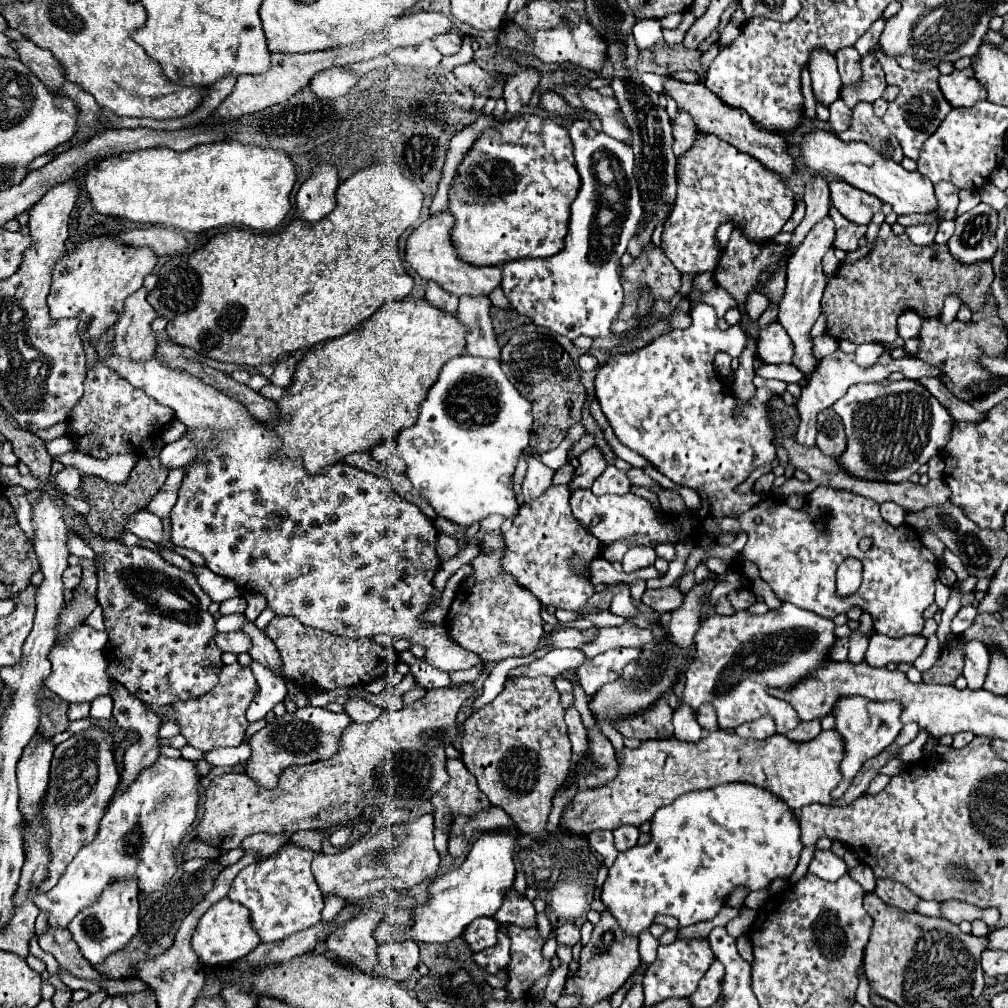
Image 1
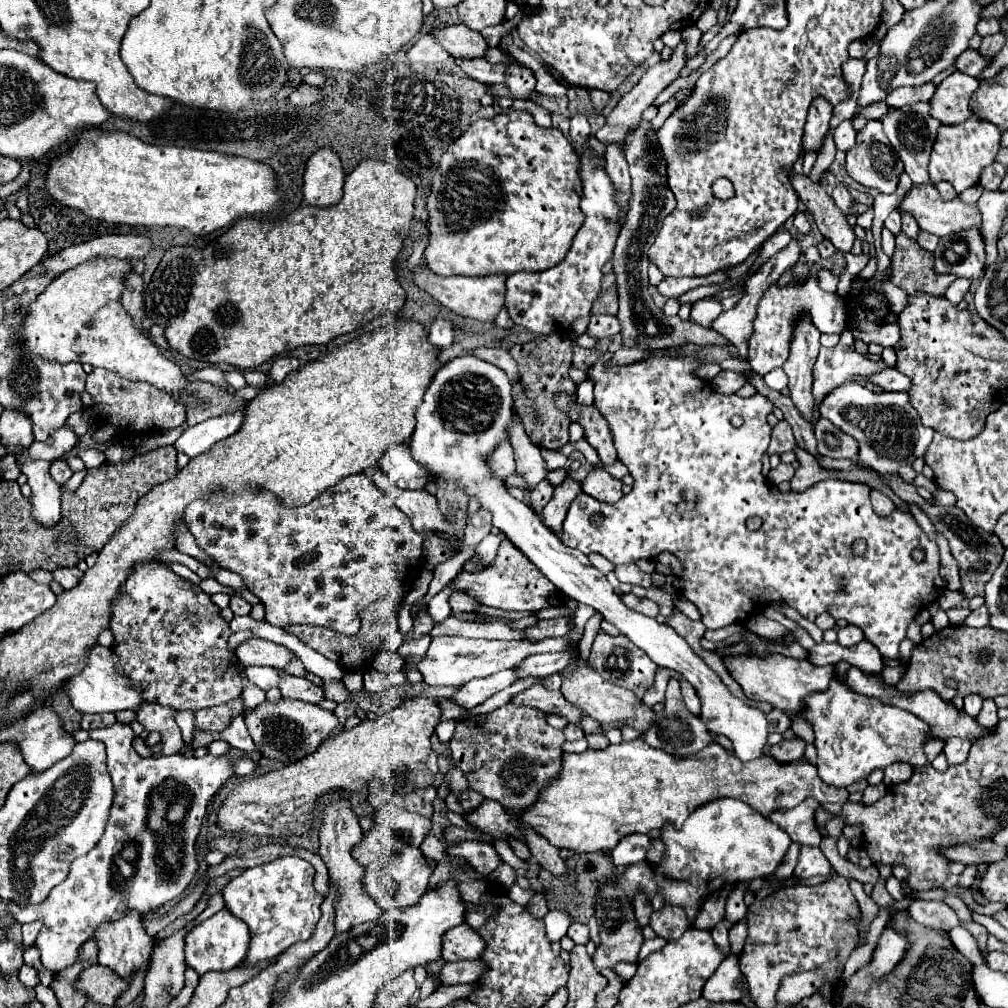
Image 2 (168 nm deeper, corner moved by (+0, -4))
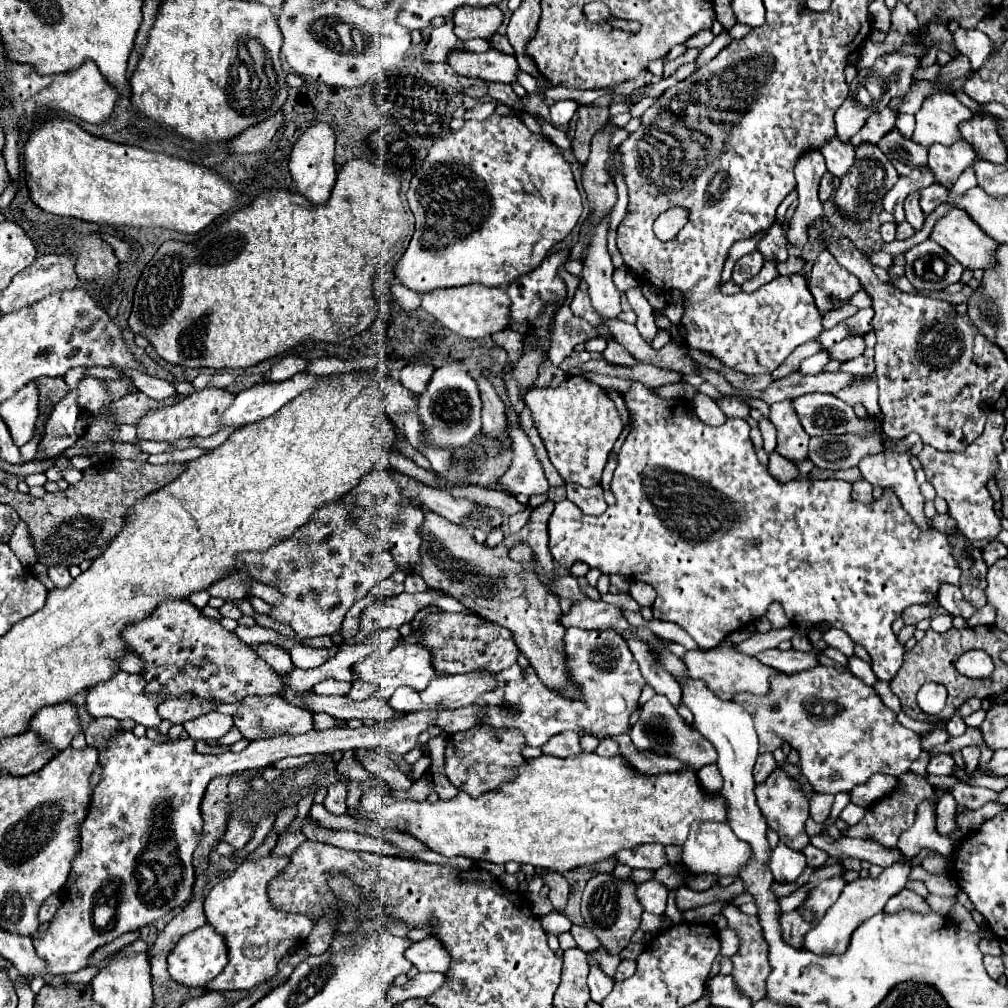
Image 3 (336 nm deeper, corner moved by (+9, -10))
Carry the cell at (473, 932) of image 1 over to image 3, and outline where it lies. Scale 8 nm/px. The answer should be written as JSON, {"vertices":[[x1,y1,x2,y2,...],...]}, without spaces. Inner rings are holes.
{"vertices":[[428,936,416,942,404,954,420,972,448,972,450,954,436,936]]}

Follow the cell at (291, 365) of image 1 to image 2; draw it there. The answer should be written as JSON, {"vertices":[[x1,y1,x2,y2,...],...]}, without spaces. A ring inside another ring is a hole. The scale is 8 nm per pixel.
{"vertices":[[291,356,279,358,279,360,275,360,275,364,273,364,271,372,269,372,269,378,271,378,275,384,279,384,279,382,285,380,285,376,287,376,289,372,297,370,299,366,301,366,301,362,299,362,297,358,291,358]]}

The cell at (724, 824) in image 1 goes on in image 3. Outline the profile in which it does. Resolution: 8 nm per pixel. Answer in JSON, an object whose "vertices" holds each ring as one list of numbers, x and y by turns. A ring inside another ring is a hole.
{"vertices":[[696,822,692,826,688,840,682,850,682,864,690,870,690,874,716,874,716,876,738,876,740,868,746,866,752,858,752,848,748,842,736,838,728,822]]}

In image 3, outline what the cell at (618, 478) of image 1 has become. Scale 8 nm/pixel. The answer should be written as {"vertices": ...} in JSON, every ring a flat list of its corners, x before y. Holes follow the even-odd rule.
{"vertices":[[566,484,566,490,568,490,568,500,574,502,584,514,600,516,608,508,608,504,604,500,604,488,600,484,592,486,592,488]]}

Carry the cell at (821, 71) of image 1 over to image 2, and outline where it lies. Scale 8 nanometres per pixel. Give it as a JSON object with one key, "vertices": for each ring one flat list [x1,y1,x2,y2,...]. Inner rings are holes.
{"vertices":[[815,100,809,108,809,116,803,130,803,150,819,154,823,138,829,134,829,120,831,120,831,108,825,104,825,100]]}

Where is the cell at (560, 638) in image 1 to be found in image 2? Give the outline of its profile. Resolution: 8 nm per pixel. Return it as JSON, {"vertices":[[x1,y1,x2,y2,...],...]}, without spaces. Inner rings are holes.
{"vertices":[[578,604,574,613,575,630,569,632,565,638,557,640,541,640,537,644,529,644,527,640,473,640,463,636,437,636,431,640,425,658,417,664,417,670,423,674,425,684,429,686,463,686,473,678,483,678,499,670,513,668,529,654,541,654,541,652,559,652,567,650,569,646,579,644,584,633,586,622,593,616,595,609,589,605]]}

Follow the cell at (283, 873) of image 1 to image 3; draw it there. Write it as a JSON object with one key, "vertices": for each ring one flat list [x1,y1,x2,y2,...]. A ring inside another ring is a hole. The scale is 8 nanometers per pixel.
{"vertices":[[274,854,258,860,246,860,234,874,220,880,206,896,204,912,208,924,212,924,214,930,226,938,230,960,226,968,212,982,208,982,208,990,250,990,256,984,270,980,276,974,280,958,306,942,310,930,314,928,312,916,280,910,268,898,270,880,274,880,288,866,288,860,288,856]]}

